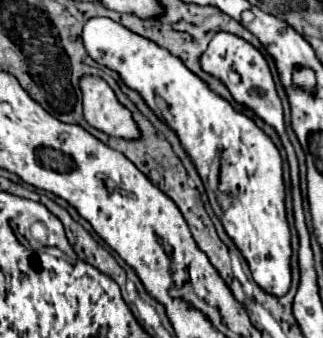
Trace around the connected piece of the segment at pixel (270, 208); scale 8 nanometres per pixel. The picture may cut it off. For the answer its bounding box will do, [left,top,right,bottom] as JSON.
[82,18,292,296]

